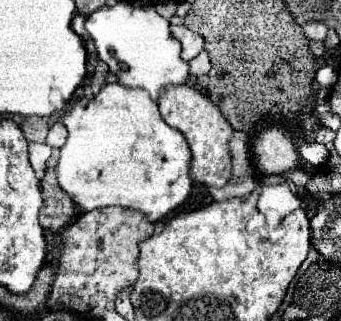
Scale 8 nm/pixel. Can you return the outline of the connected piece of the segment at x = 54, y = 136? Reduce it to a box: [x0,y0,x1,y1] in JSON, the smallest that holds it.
[45,122,67,148]

